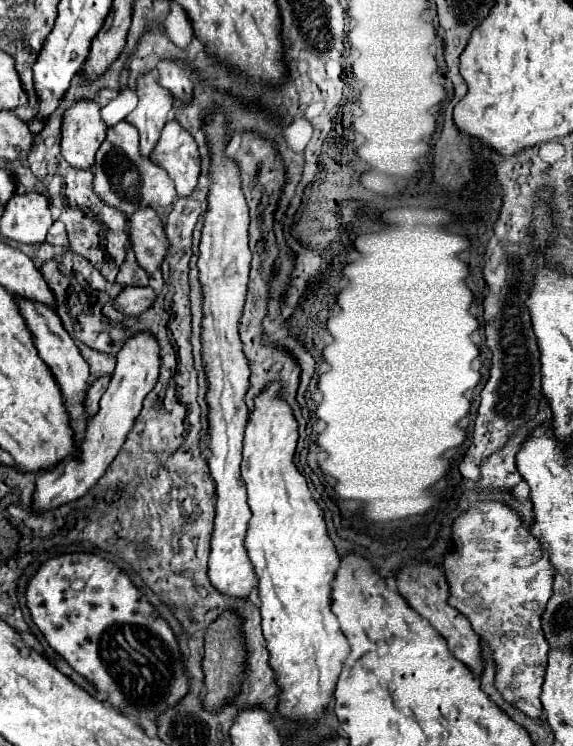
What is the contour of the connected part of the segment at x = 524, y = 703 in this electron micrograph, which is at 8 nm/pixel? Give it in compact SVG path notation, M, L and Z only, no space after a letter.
M481 501L471 505L461 517L453 521L453 549L445 555L445 575L451 591L451 605L459 609L469 621L477 635L489 643L497 661L497 679L495 685L517 709L527 713L529 717L543 715L543 707L539 701L543 675L547 667L547 651L549 645L541 631L541 613L553 593L551 589L551 563L547 553L539 547L535 537L521 527L521 521L513 509L503 503Z

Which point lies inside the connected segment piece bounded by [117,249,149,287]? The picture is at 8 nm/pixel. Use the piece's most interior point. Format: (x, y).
(131, 273)

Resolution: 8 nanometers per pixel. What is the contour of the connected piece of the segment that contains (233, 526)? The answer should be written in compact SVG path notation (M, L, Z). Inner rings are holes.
M213 115L207 125L207 137L211 139L211 187L207 195L207 213L203 219L203 231L201 231L201 245L199 245L199 283L203 291L203 321L201 321L201 357L205 367L205 379L207 379L207 421L209 421L209 449L211 457L207 461L209 475L215 481L215 527L211 535L211 553L209 553L209 581L215 585L215 589L223 595L247 599L257 589L257 577L255 571L247 559L247 553L243 549L243 537L247 531L247 521L251 517L251 511L247 507L247 495L241 481L241 455L243 455L243 433L249 421L249 407L245 405L245 393L249 385L249 367L247 359L241 351L241 341L237 333L239 317L243 315L243 301L247 293L247 281L249 281L249 265L251 265L251 249L249 249L249 215L247 215L247 203L241 191L239 181L239 169L237 165L227 157L225 147L227 141L223 141L225 135L225 119L221 115Z

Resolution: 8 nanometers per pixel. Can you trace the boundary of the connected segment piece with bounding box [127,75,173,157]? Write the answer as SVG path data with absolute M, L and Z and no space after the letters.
M155 75L139 77L137 85L139 85L137 89L139 105L133 109L133 113L127 115L127 121L131 121L139 131L141 157L149 157L159 141L159 133L169 121L173 109L173 97L159 87Z

